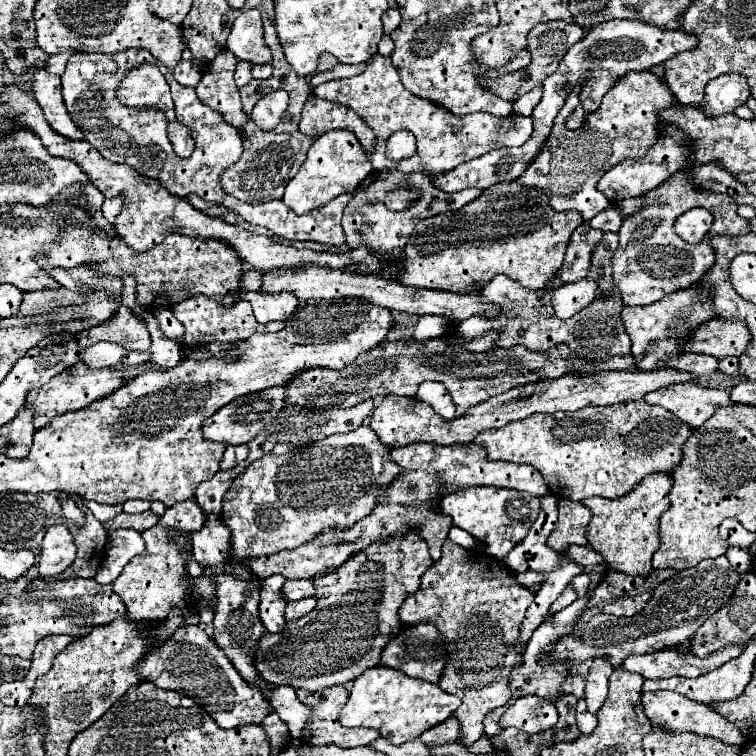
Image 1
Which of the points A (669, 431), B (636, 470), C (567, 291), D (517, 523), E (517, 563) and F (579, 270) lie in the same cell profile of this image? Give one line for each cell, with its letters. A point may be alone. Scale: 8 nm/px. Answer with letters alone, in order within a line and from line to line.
A B
C
D
E
F

